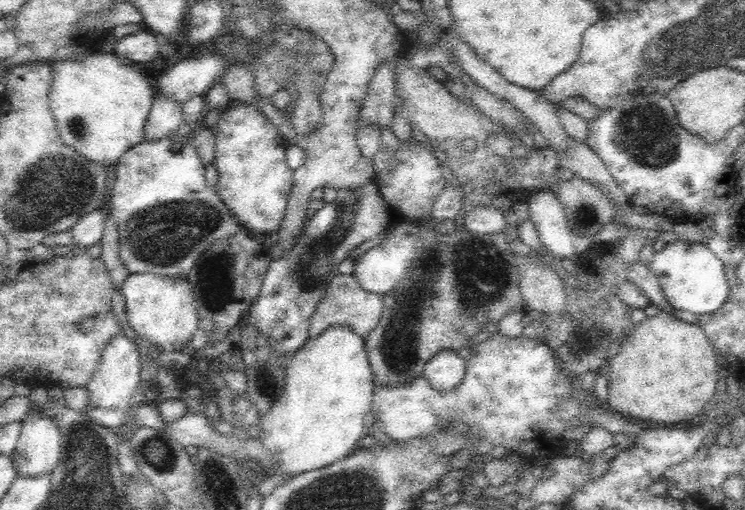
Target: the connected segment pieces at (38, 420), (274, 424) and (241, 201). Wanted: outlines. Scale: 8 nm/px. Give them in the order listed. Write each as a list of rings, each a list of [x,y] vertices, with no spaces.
[[[34,412],[21,421],[21,432],[11,454],[17,475],[36,478],[51,473],[62,459],[62,441],[55,418]]]
[[[331,326],[322,335],[310,338],[295,352],[284,369],[282,396],[274,400],[272,408],[262,414],[255,426],[259,428],[256,438],[266,451],[270,451],[272,459],[276,461],[274,468],[278,469],[278,473],[289,477],[318,470],[357,450],[361,446],[360,440],[367,432],[363,422],[370,410],[376,385],[365,340],[347,326]]]
[[[241,102],[238,106],[233,103],[220,113],[214,135],[216,135],[216,152],[214,166],[218,171],[215,192],[222,202],[232,210],[238,223],[252,234],[270,233],[276,231],[286,213],[287,203],[294,182],[293,172],[286,160],[288,144],[285,138],[272,122],[264,116],[255,102]]]

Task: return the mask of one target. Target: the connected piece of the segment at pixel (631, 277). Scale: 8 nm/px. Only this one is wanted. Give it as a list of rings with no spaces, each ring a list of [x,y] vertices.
[[[632,262],[628,268],[627,280],[633,282],[644,296],[651,300],[652,305],[658,306],[659,310],[664,313],[673,312],[671,304],[666,300],[660,279],[656,274],[650,271],[648,266],[640,264],[640,262]]]

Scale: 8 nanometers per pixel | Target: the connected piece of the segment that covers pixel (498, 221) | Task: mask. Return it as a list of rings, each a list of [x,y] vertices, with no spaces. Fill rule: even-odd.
[[[469,206],[463,224],[472,234],[497,234],[506,232],[510,225],[507,212],[492,206]]]

